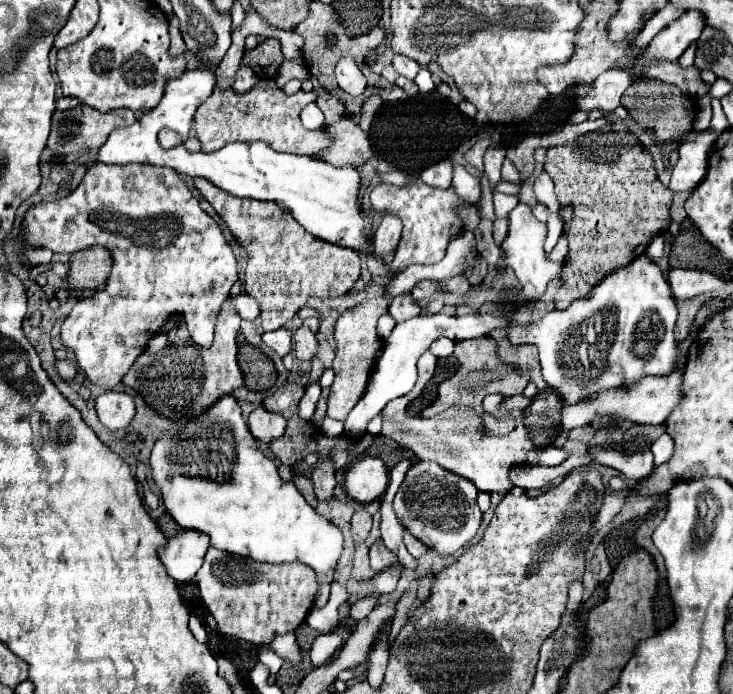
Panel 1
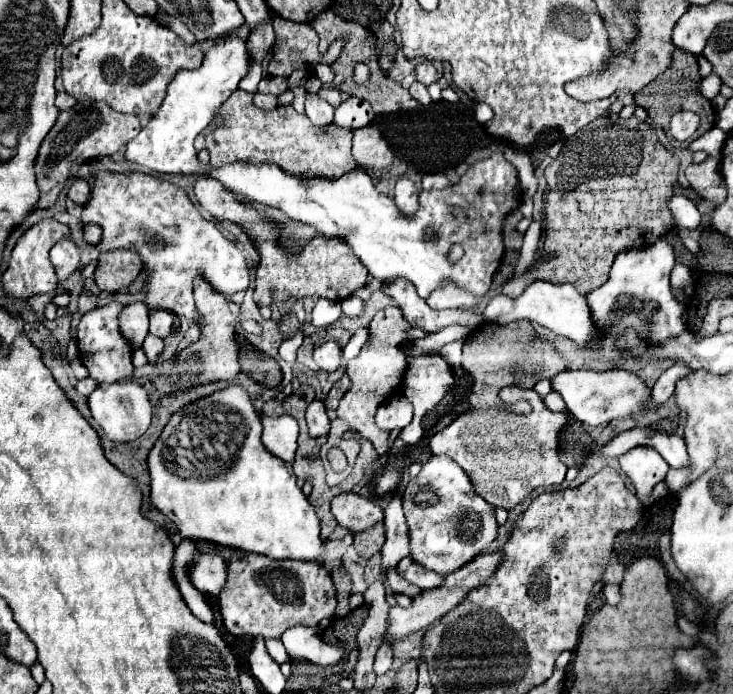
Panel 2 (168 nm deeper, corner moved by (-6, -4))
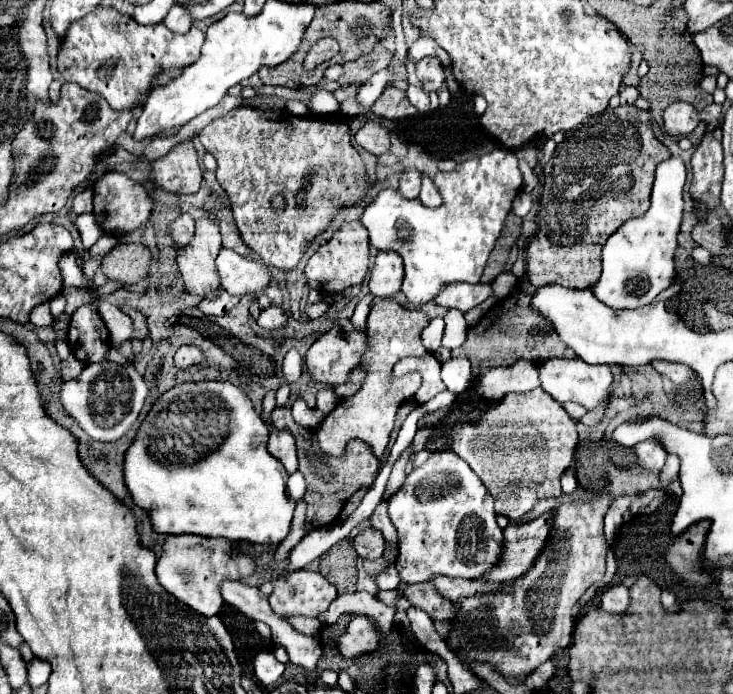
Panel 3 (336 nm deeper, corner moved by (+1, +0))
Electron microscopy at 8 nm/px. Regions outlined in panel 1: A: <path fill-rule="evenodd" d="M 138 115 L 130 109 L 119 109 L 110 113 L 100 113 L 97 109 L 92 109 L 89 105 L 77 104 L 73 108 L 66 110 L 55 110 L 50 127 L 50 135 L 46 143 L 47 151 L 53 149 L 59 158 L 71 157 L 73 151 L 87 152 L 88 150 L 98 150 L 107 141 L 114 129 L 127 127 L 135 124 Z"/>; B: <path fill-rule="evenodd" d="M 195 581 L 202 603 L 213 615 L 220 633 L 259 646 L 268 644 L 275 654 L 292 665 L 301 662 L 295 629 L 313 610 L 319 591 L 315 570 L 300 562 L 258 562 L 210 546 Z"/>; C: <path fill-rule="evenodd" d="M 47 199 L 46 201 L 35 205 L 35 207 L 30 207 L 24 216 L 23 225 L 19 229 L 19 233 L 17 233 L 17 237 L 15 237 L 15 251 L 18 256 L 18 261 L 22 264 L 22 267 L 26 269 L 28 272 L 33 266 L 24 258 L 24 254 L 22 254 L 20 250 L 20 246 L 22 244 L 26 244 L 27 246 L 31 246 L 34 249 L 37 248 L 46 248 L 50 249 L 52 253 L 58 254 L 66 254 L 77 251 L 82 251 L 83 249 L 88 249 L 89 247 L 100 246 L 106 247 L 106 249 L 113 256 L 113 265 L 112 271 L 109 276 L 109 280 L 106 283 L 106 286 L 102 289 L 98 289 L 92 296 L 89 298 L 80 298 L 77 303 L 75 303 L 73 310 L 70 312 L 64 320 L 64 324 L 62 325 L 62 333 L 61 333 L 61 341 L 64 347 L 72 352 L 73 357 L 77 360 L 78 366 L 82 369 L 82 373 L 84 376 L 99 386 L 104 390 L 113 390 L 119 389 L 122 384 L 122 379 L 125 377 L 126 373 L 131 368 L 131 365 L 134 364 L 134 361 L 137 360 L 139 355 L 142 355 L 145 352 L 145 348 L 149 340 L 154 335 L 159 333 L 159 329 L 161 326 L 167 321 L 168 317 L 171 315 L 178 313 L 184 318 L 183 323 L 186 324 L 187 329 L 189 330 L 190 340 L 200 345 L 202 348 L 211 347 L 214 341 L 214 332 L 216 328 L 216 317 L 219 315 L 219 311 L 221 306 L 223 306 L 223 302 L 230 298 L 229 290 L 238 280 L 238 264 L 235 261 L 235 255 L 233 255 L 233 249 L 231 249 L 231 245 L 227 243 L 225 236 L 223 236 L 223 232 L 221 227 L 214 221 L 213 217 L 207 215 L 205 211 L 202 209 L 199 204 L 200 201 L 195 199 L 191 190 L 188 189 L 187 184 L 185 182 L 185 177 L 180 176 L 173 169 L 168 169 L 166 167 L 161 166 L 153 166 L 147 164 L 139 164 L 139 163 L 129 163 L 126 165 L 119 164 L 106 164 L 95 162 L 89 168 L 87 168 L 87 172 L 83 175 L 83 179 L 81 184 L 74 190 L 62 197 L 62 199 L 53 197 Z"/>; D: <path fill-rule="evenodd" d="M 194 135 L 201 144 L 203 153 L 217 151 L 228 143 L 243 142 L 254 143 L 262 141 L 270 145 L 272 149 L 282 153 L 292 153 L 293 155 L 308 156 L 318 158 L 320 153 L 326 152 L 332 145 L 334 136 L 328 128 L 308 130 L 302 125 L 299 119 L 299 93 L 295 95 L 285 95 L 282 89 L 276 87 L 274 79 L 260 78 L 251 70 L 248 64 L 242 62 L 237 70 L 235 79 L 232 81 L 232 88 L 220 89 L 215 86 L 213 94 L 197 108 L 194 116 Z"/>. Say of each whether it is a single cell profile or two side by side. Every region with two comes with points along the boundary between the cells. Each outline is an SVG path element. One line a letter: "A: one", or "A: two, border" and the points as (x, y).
A: one
B: two, border (294, 632), (290, 631), (278, 635), (268, 644)
C: one
D: two, border (260, 78), (246, 92), (240, 93), (231, 88)

